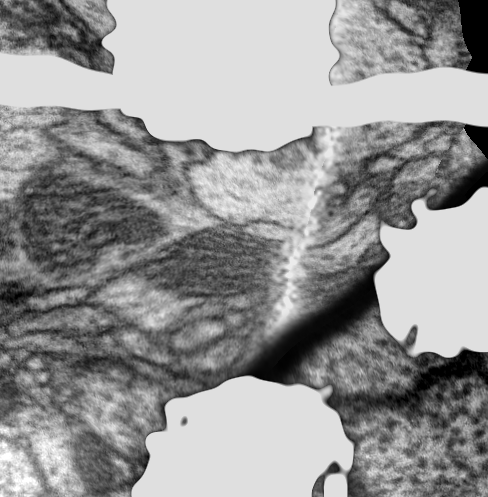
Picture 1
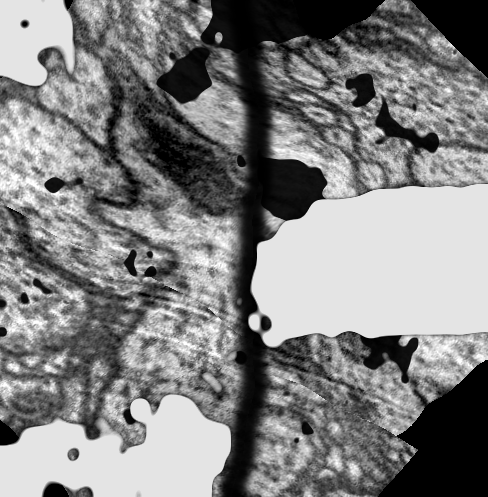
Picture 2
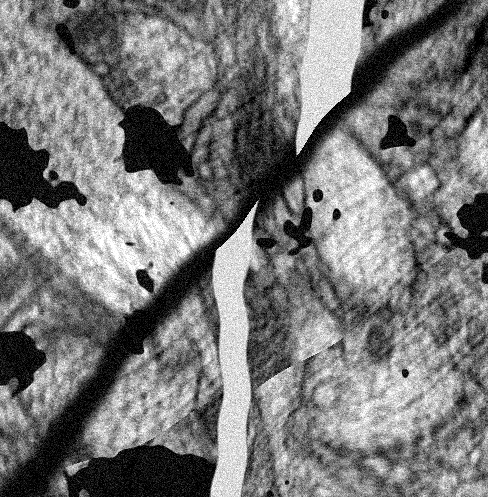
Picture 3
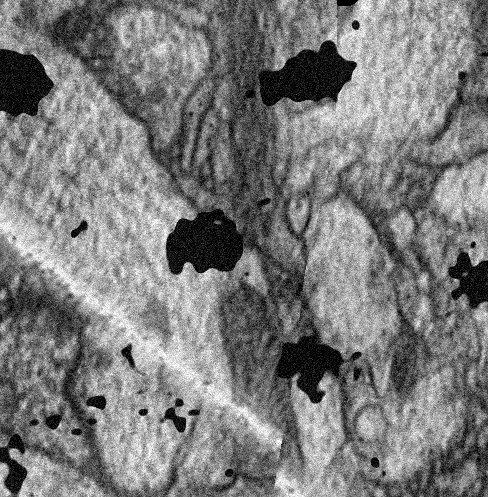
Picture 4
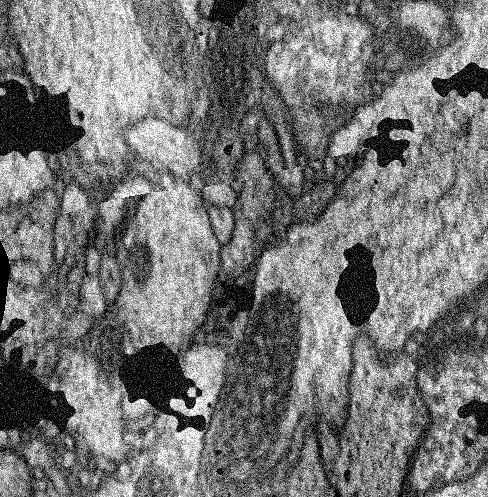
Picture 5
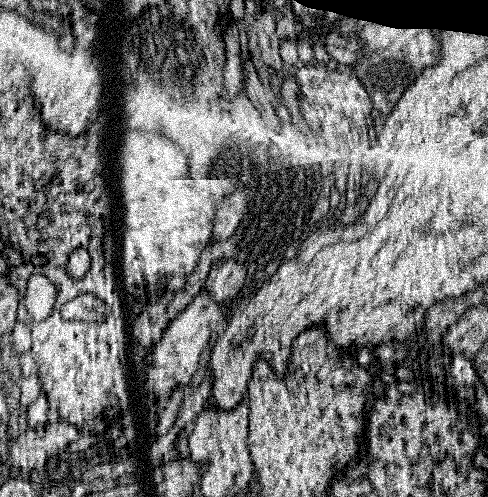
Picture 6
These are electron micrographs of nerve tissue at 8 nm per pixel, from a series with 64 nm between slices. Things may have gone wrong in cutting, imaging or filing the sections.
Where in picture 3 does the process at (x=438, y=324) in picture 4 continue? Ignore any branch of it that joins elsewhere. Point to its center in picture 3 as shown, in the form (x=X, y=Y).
(x=403, y=305)

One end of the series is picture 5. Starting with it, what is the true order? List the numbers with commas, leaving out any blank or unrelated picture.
5, 4, 3, 2, 6, 1

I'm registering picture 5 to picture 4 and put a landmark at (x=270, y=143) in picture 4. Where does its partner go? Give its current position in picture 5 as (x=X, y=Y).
(x=205, y=158)

